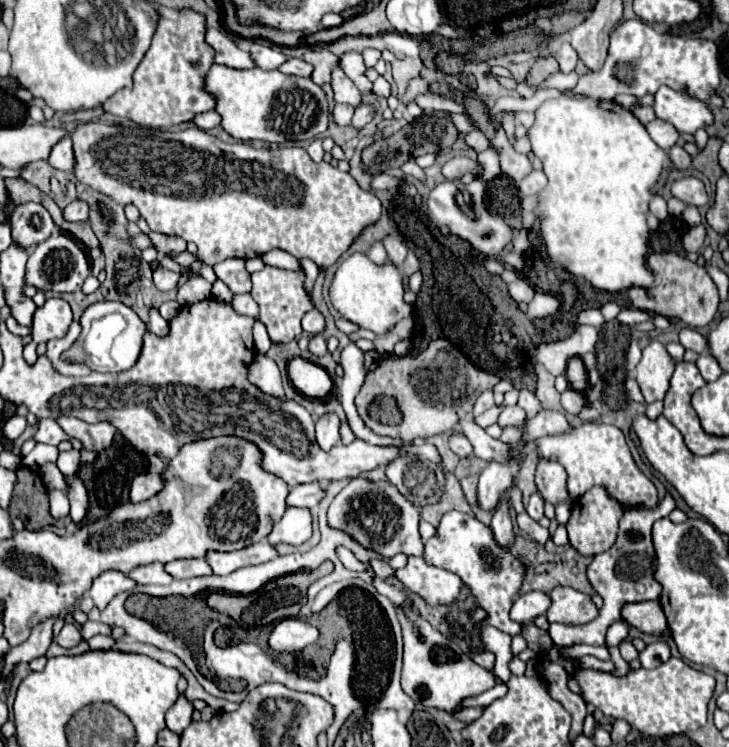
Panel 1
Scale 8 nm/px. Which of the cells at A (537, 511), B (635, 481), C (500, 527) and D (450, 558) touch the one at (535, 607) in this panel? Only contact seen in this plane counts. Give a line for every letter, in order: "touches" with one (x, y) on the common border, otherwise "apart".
A: apart
B: apart
C: apart
D: touches (510, 609)

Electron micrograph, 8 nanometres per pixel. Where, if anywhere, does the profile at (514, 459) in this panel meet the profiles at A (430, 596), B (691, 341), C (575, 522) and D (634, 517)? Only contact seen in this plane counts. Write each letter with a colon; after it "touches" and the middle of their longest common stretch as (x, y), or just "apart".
A: apart
B: apart
C: apart
D: apart

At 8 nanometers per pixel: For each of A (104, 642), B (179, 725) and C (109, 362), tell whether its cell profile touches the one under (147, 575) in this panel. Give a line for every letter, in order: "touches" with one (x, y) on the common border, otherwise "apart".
A: apart
B: apart
C: apart

